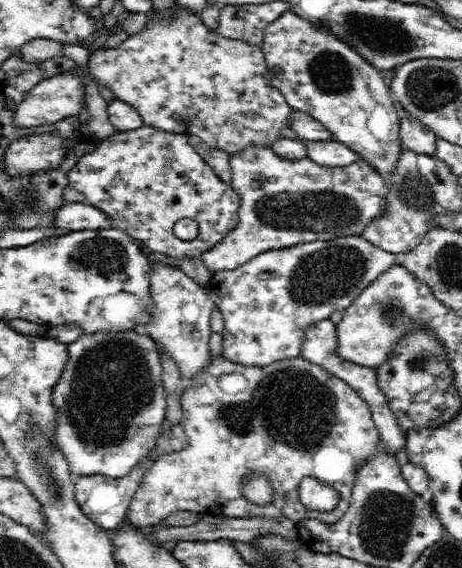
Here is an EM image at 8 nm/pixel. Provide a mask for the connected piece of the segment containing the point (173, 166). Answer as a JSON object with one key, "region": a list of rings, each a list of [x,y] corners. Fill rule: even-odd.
{"region":[[[141,125],[136,129],[118,131],[117,133],[102,139],[93,152],[82,156],[79,159],[79,162],[77,162],[70,171],[67,171],[67,180],[69,186],[72,186],[75,190],[84,194],[87,202],[101,210],[101,212],[112,220],[113,228],[125,231],[133,239],[137,239],[137,242],[148,252],[153,251],[162,253],[173,258],[179,258],[182,261],[183,259],[202,258],[205,252],[213,249],[215,244],[219,244],[221,240],[228,235],[228,232],[232,231],[233,228],[237,226],[238,208],[240,207],[241,202],[240,195],[237,194],[236,190],[233,190],[231,183],[226,183],[221,180],[212,169],[212,166],[207,164],[207,162],[199,156],[199,153],[193,148],[193,146],[191,146],[188,135],[162,131],[160,128],[147,125]],[[185,217],[195,220],[198,224],[199,235],[195,240],[179,240],[179,238],[173,233],[172,228],[175,226],[175,223]]]}

